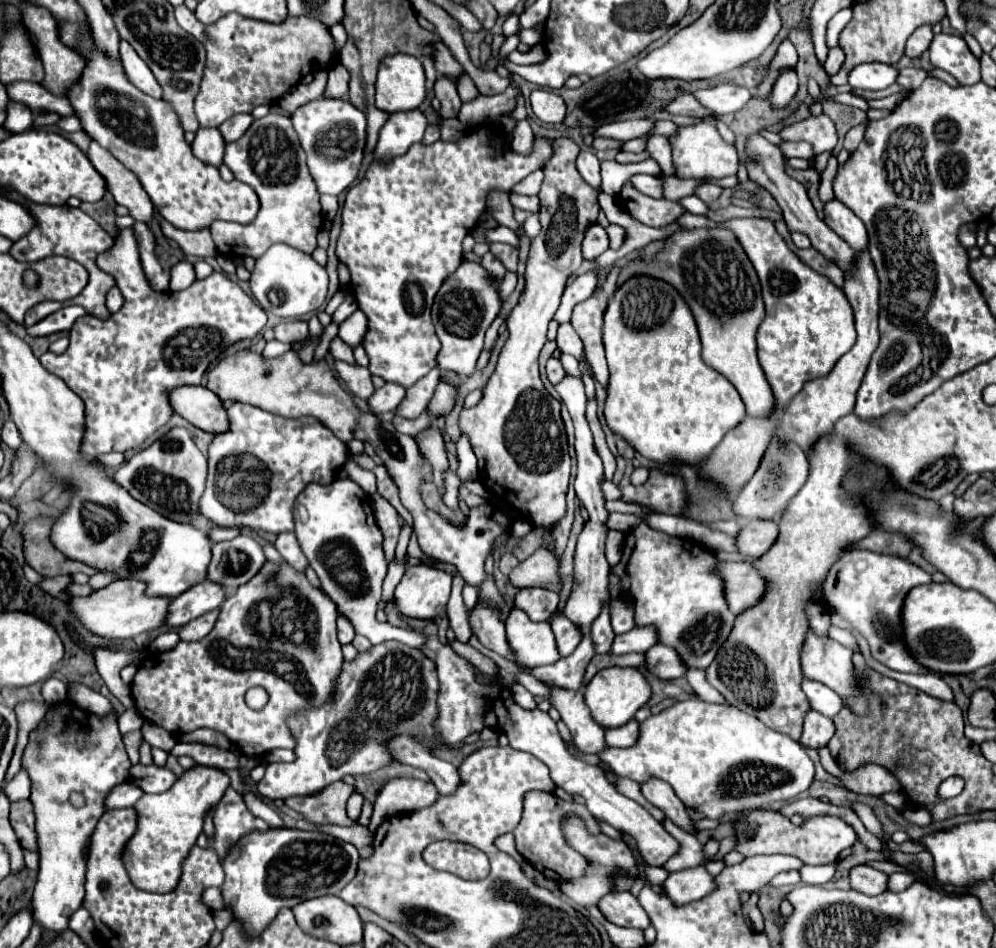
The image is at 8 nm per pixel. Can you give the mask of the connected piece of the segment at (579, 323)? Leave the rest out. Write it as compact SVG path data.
M612 269L610 275L606 277L602 287L596 287L594 293L578 303L572 313L572 327L580 335L586 347L586 359L594 369L596 381L606 389L608 387L608 365L604 357L604 345L602 345L602 317L606 311L606 303L616 291L616 281L618 281L620 269Z

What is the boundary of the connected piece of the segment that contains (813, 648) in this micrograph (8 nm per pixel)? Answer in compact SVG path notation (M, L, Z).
M812 629L806 631L806 639L804 639L804 649L802 649L802 671L808 679L816 679L824 685L828 685L832 691L836 691L842 701L858 715L864 715L866 713L866 697L864 693L856 687L856 681L854 681L854 675L852 675L852 655L854 651L840 645L838 641L830 639L830 637L818 637Z

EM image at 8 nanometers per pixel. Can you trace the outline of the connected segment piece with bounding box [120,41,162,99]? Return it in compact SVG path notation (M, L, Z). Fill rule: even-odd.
M120 41L120 61L124 65L124 71L128 75L128 79L138 87L142 89L144 93L152 95L154 99L160 99L162 97L162 87L160 83L156 81L154 73L150 71L150 67L138 57L138 53L130 47L130 43L126 41Z

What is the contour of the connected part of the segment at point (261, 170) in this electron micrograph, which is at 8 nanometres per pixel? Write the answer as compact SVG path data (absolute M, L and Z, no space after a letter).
M264 117L256 119L242 139L226 145L224 165L230 167L230 171L234 173L234 177L238 181L254 187L256 195L260 197L260 211L258 211L254 223L248 223L248 225L238 225L238 223L230 223L230 221L214 221L212 223L210 233L216 243L216 249L222 255L258 259L274 243L286 243L286 245L296 247L308 255L316 249L316 235L322 225L320 193L314 187L314 179L306 167L306 153L300 147L300 141L298 141L294 127L276 127L276 121L264 121Z

